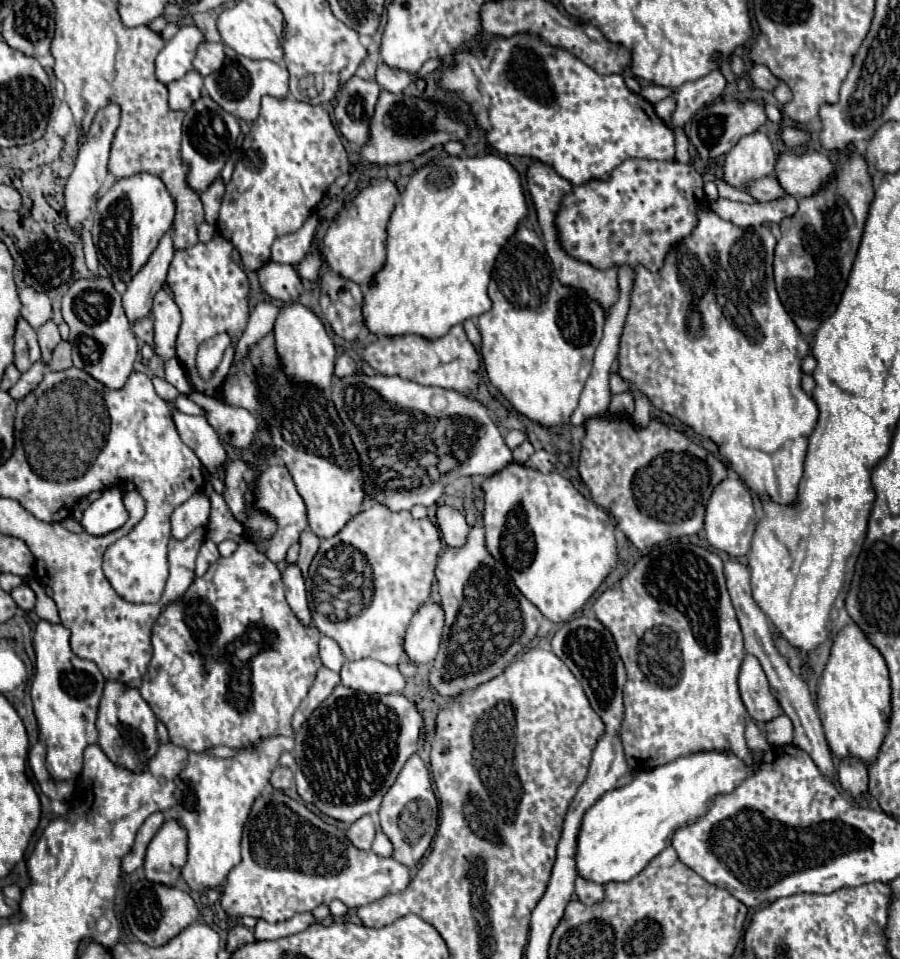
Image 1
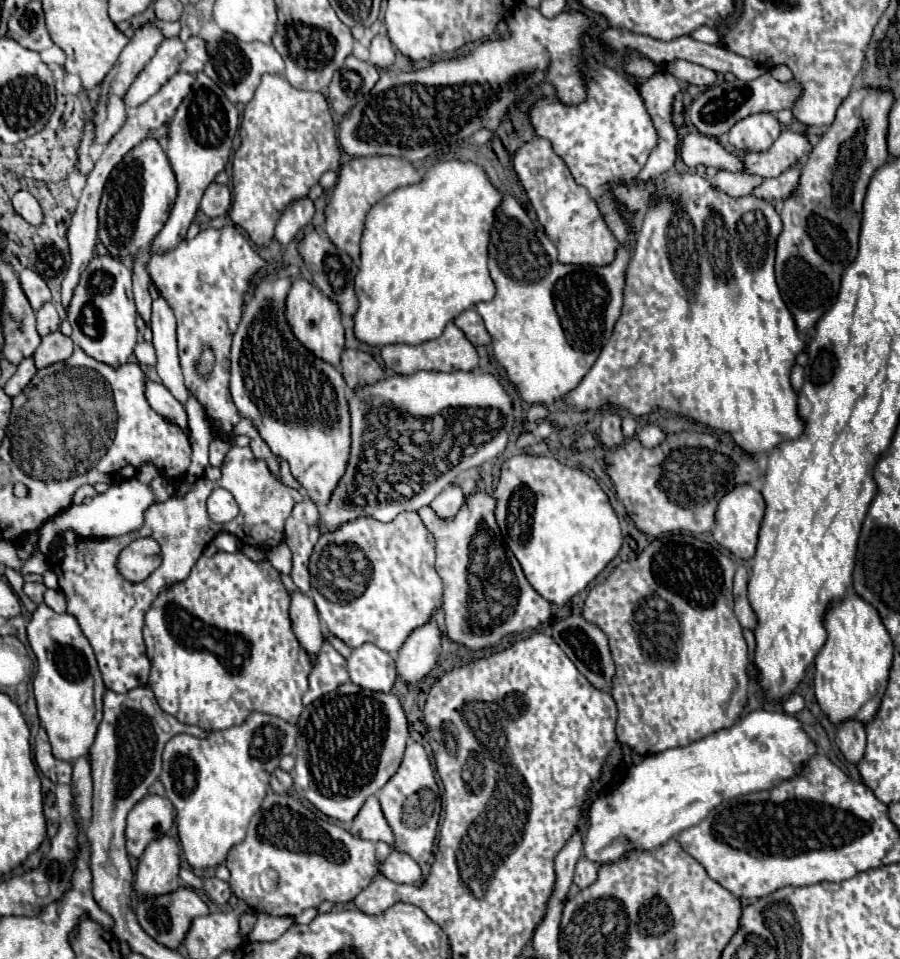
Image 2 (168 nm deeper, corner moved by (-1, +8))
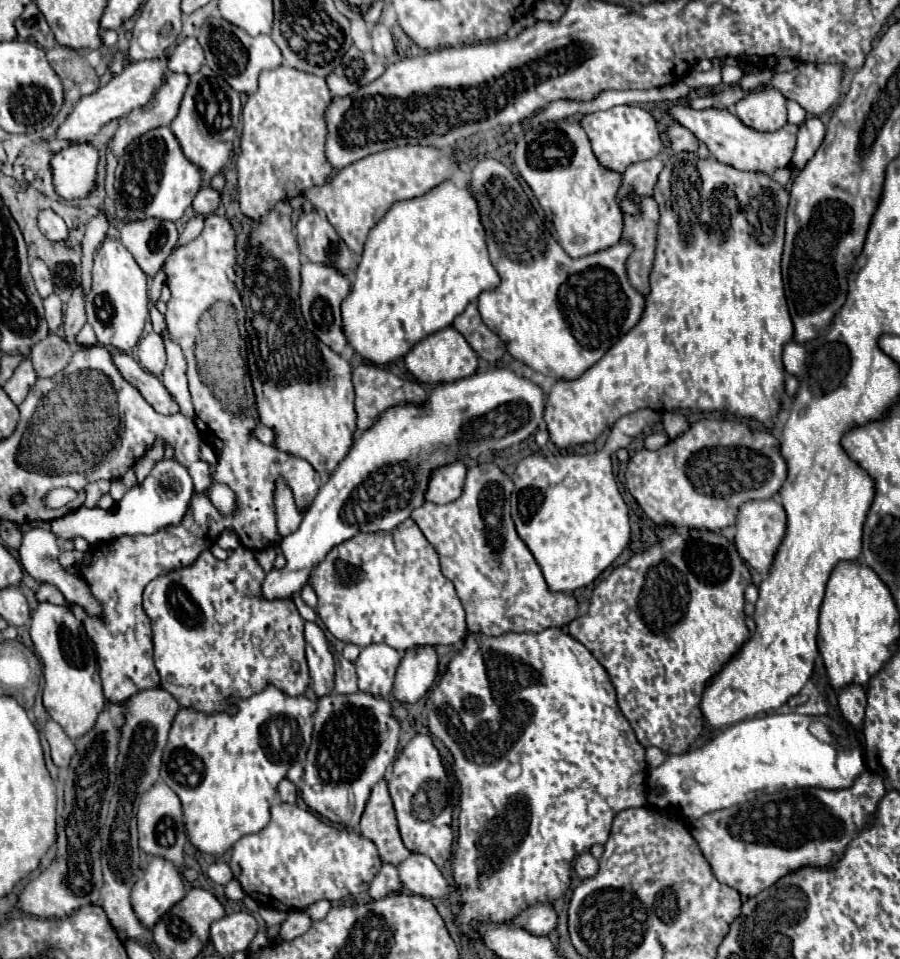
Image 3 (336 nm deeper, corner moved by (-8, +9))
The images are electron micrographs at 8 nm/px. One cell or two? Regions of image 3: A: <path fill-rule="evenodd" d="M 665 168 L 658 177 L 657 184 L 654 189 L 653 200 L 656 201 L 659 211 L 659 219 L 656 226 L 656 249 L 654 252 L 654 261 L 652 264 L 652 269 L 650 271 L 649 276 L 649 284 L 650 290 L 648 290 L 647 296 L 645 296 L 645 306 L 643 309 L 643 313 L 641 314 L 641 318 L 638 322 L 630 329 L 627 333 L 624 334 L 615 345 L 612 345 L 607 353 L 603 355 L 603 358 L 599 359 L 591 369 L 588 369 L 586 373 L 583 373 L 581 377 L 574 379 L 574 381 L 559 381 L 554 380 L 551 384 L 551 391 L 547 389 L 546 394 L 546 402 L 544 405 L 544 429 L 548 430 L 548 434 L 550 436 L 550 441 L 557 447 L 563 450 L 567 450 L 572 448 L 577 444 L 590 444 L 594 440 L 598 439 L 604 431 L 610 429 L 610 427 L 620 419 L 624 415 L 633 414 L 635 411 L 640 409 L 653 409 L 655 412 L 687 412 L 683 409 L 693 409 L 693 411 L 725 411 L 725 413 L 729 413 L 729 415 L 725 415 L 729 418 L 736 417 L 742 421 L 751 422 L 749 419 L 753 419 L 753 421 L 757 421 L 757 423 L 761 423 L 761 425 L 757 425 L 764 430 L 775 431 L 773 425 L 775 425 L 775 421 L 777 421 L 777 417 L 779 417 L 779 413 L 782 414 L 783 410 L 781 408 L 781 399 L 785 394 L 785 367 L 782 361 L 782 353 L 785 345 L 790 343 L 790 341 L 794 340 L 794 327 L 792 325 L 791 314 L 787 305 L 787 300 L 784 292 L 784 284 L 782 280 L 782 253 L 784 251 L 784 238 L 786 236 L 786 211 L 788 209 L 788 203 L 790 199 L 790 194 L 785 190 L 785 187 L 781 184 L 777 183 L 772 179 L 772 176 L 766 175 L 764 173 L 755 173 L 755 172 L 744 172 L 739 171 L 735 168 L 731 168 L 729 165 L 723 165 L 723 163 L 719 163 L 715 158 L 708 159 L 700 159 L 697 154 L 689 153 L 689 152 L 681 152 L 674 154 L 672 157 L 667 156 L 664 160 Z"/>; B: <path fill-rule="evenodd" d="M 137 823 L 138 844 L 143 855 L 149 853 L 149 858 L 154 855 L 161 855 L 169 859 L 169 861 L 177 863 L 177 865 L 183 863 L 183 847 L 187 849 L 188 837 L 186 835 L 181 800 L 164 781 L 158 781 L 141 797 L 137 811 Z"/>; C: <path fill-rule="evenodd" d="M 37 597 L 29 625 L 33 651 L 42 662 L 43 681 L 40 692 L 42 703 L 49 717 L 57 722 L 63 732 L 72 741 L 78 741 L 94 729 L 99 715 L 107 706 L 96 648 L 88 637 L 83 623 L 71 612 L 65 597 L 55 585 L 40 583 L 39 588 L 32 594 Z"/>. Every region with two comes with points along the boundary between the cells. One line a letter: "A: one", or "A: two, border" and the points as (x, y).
A: one
B: one
C: two, border (36, 603), (38, 601), (48, 601), (66, 605)

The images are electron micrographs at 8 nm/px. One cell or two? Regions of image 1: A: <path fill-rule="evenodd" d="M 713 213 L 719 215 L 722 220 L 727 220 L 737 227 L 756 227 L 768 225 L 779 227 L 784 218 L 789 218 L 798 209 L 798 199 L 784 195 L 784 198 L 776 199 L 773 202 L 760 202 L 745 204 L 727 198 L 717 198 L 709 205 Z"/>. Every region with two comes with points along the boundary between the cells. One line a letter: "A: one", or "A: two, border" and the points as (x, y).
A: one

